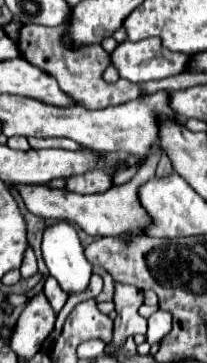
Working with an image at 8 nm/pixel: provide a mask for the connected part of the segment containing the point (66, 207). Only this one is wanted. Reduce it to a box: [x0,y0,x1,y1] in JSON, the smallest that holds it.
[16,146,162,237]

